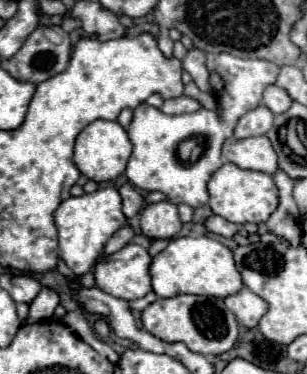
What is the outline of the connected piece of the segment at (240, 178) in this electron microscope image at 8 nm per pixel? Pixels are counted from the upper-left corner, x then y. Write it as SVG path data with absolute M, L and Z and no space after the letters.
M231 162L223 164L209 180L209 206L215 216L221 216L233 224L259 224L269 218L269 214L277 208L277 186L273 178L265 172L243 170Z

